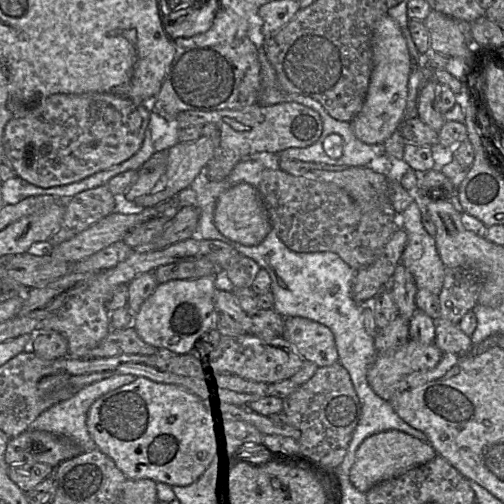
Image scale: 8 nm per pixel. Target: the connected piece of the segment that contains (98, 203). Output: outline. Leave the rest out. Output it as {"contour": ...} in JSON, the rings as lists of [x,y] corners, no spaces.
{"contour":[[[106,185],[82,191],[65,201],[59,230],[49,239],[48,251],[114,212],[115,198]]]}

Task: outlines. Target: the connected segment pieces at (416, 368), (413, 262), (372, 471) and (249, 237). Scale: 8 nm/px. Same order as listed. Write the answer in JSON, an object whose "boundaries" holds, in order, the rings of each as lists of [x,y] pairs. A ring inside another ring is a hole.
{"boundaries":[[[[413,340],[393,352],[378,353],[367,373],[373,391],[382,399],[390,401],[398,390],[407,388],[407,378],[412,374],[433,369],[441,360],[442,351],[434,344],[422,344]]],[[[414,193],[414,201],[399,217],[400,226],[407,234],[407,245],[400,263],[413,275],[418,289],[427,289],[438,295],[446,267],[436,248],[435,237],[429,235],[422,224],[422,197]]],[[[388,430],[379,432],[367,437],[358,447],[349,478],[358,491],[366,493],[376,484],[396,478],[412,468],[423,465],[436,455],[437,453],[429,443],[402,431]]],[[[237,184],[220,194],[214,209],[214,224],[225,237],[245,246],[260,244],[272,230],[270,218],[257,188]]]]}

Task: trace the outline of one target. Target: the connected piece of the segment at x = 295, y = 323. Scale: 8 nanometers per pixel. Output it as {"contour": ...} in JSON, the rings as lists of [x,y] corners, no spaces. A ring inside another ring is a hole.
{"contour":[[[298,316],[287,317],[282,336],[305,361],[311,361],[318,367],[339,361],[334,335],[321,323]]]}

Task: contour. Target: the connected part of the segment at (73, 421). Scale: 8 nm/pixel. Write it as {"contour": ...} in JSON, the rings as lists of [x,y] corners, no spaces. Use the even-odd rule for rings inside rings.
{"contour":[[[129,374],[114,375],[100,381],[93,382],[82,387],[78,392],[68,399],[54,404],[48,409],[41,412],[36,419],[30,424],[28,430],[41,430],[53,433],[55,435],[69,438],[75,442],[82,451],[97,449],[91,439],[86,425],[86,414],[91,404],[100,396],[115,390],[123,385],[132,382],[136,377]]]}

